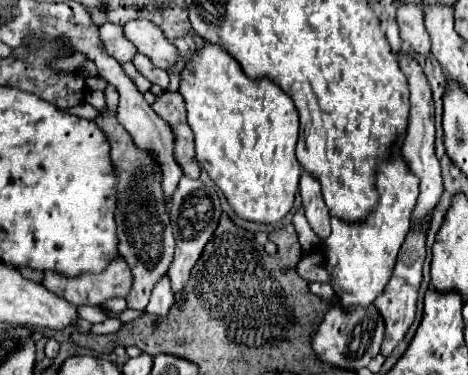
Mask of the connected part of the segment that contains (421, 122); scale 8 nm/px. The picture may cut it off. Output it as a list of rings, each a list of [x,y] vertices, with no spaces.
[[[401,50],[397,54],[399,66],[403,70],[403,74],[409,80],[409,90],[411,90],[411,112],[409,112],[409,122],[407,122],[407,132],[405,132],[405,140],[401,146],[403,158],[407,160],[409,168],[419,176],[421,180],[421,192],[419,192],[419,200],[413,212],[413,226],[417,224],[427,224],[431,210],[437,206],[441,194],[443,194],[443,180],[441,180],[441,168],[439,168],[439,160],[435,158],[435,122],[433,122],[433,98],[431,98],[431,88],[429,82],[423,74],[423,68],[419,66],[419,62],[407,54],[405,50]]]

